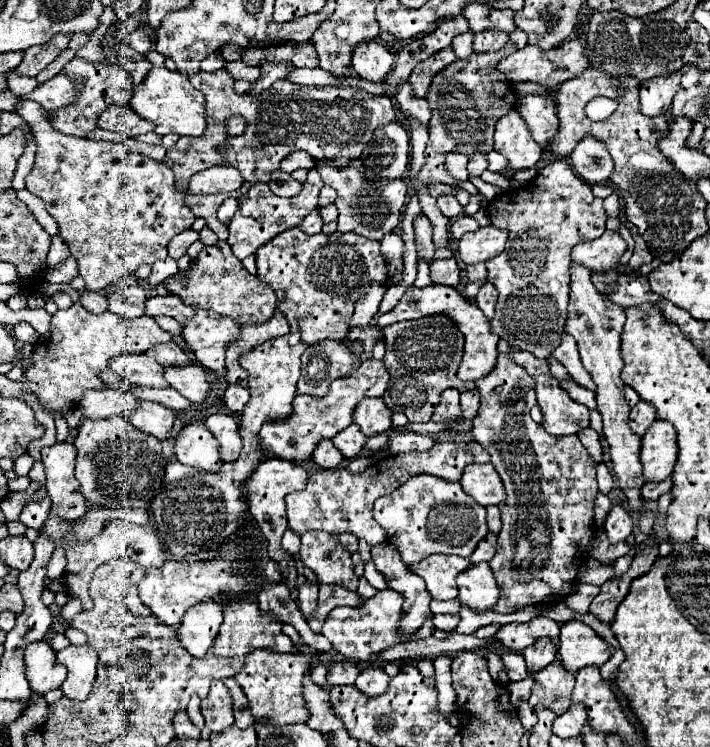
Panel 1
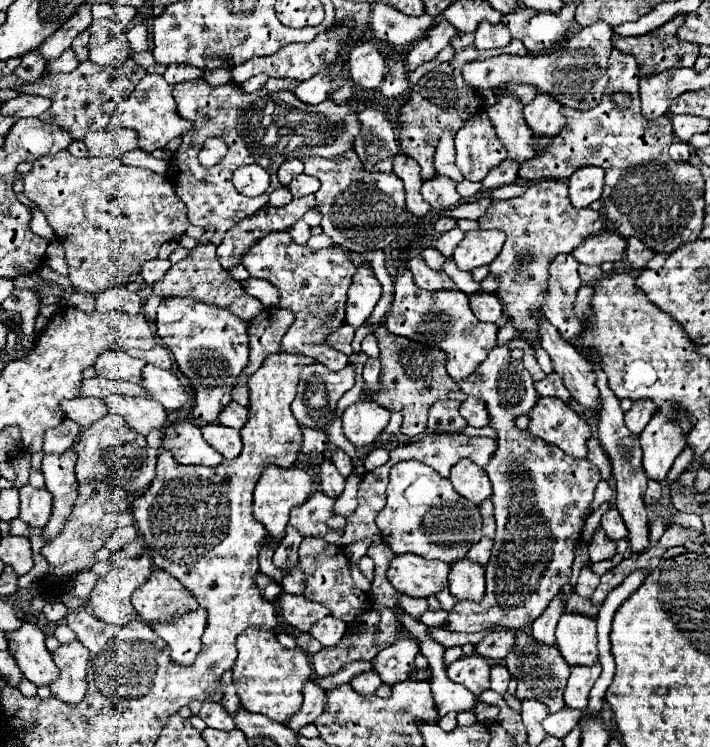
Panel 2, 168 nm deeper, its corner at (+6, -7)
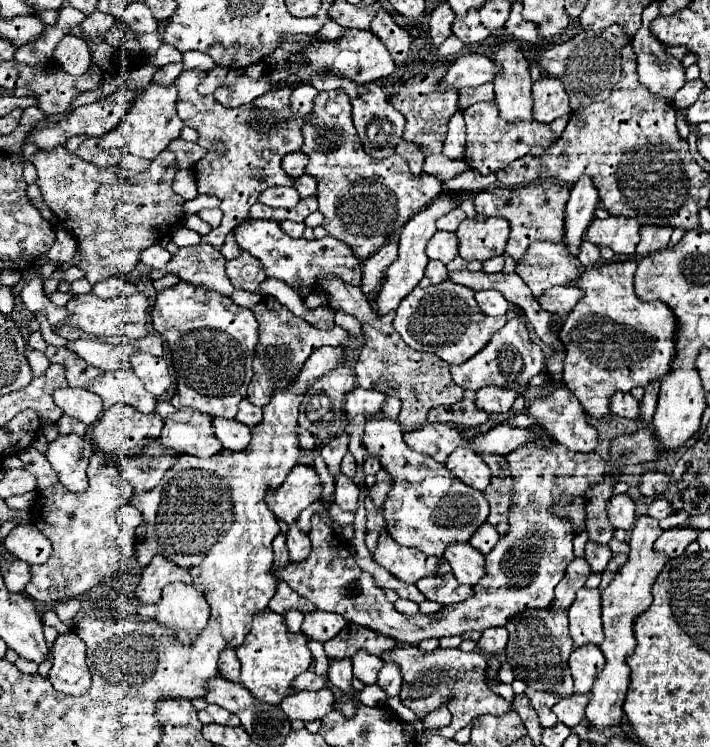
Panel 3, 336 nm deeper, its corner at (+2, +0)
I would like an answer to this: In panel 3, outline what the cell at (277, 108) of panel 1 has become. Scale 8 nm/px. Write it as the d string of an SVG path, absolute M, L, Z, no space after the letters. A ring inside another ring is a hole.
M193 70L191 72L181 72L175 80L175 86L179 90L179 98L177 98L177 112L179 118L185 122L185 126L191 126L199 132L199 140L197 144L207 148L207 156L201 158L195 164L195 182L197 182L197 192L199 194L209 194L209 196L217 196L221 200L221 210L223 210L223 220L221 226L211 230L207 236L203 236L203 242L215 246L217 250L223 246L223 240L227 236L227 232L231 232L239 222L243 222L247 218L249 208L259 200L259 194L269 188L269 186L293 186L293 178L287 178L287 174L281 168L281 160L285 154L289 152L297 152L303 144L303 124L307 122L307 116L291 116L291 106L289 106L289 98L291 98L291 88L281 88L275 92L275 108L267 108L267 106L257 106L255 102L239 106L239 108L225 108L223 104L219 104L213 96L201 96L197 92L197 82L193 80ZM217 140L223 140L227 144L227 154L217 154L213 144Z

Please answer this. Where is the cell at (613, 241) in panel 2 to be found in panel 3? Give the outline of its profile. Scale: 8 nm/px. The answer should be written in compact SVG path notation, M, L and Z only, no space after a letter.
M623 216L593 220L585 238L597 248L609 246L617 254L633 254L639 242L639 222Z

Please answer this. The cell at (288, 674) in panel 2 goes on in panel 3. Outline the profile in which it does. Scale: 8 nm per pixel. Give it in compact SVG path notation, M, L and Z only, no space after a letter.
M263 610L253 620L253 628L245 642L237 648L237 658L241 662L241 682L259 700L267 704L281 704L283 698L295 694L293 680L305 672L313 658L307 648L307 638L303 634L291 634L285 626L285 618L273 610Z

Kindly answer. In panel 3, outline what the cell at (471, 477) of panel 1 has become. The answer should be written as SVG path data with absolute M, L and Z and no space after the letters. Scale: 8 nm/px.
M457 448L449 454L445 466L451 470L453 476L457 476L463 484L475 488L475 490L485 490L491 484L491 470L483 462L479 454L475 454L469 448Z

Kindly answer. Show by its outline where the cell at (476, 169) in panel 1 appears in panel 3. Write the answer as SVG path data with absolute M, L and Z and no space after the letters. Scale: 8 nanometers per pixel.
M479 102L471 108L463 110L465 124L467 124L467 150L463 160L467 160L467 166L477 170L479 174L491 174L499 168L505 168L513 160L525 156L533 144L537 146L549 146L551 144L551 130L547 124L541 124L537 120L527 122L505 122L499 116L495 102Z

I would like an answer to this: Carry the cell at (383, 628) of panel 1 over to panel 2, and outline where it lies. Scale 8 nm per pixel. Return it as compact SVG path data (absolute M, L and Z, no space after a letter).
M327 615L309 629L309 635L313 635L323 647L331 647L337 645L339 639L345 635L345 623L341 619Z

